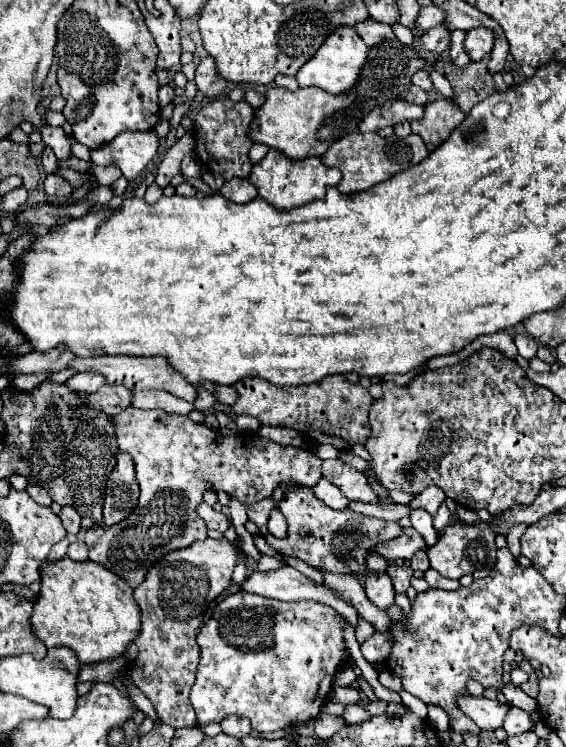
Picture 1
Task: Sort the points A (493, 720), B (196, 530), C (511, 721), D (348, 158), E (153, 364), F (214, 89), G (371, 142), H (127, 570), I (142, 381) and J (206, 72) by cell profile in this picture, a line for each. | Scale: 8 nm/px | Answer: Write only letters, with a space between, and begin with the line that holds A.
A
B H
C
D G
E I
F J

